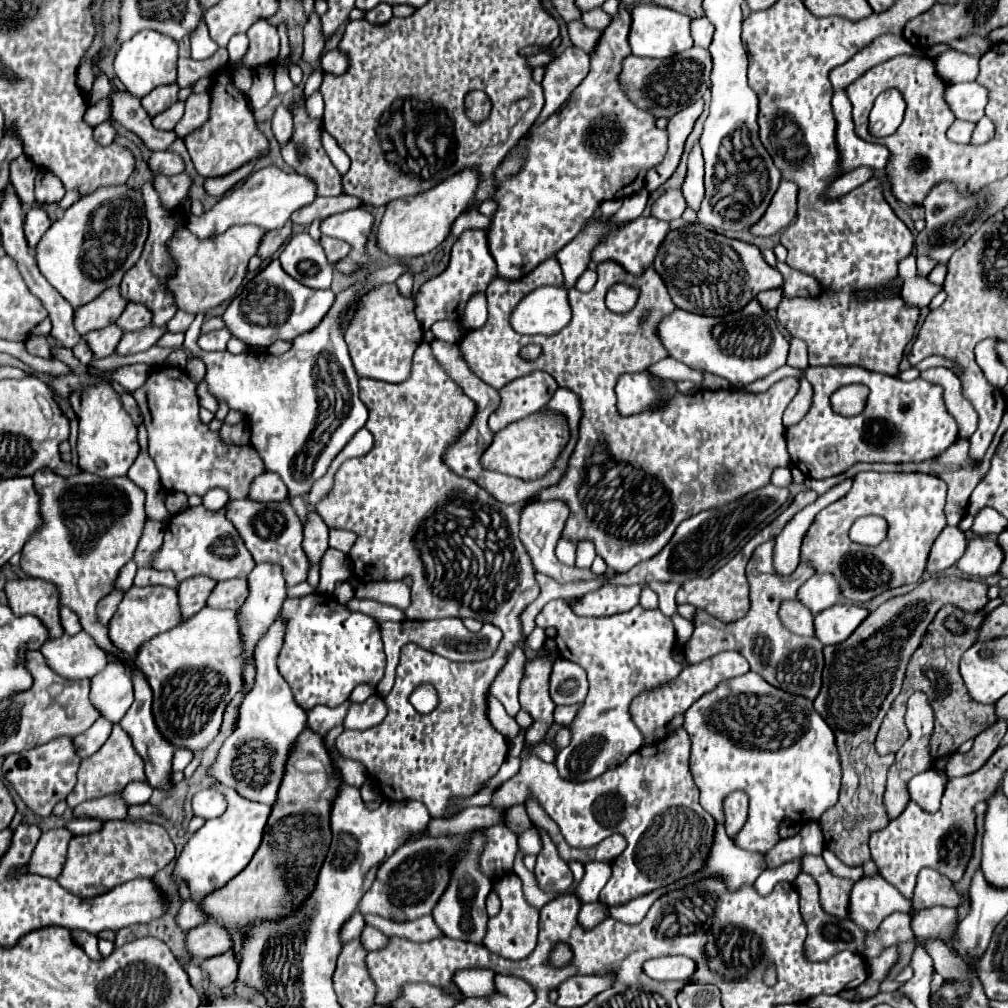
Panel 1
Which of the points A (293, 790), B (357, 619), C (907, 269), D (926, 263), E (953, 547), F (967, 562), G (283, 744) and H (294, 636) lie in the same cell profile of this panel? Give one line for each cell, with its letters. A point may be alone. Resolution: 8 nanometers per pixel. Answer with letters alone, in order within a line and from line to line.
A
B H
C
D
E
F
G

